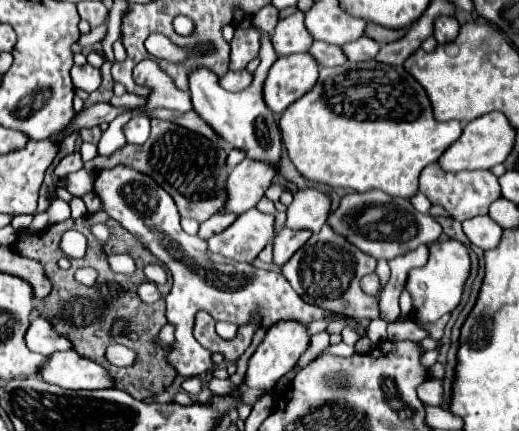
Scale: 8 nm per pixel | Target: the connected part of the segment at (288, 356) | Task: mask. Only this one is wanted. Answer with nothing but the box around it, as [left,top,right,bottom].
[240,319,310,405]

